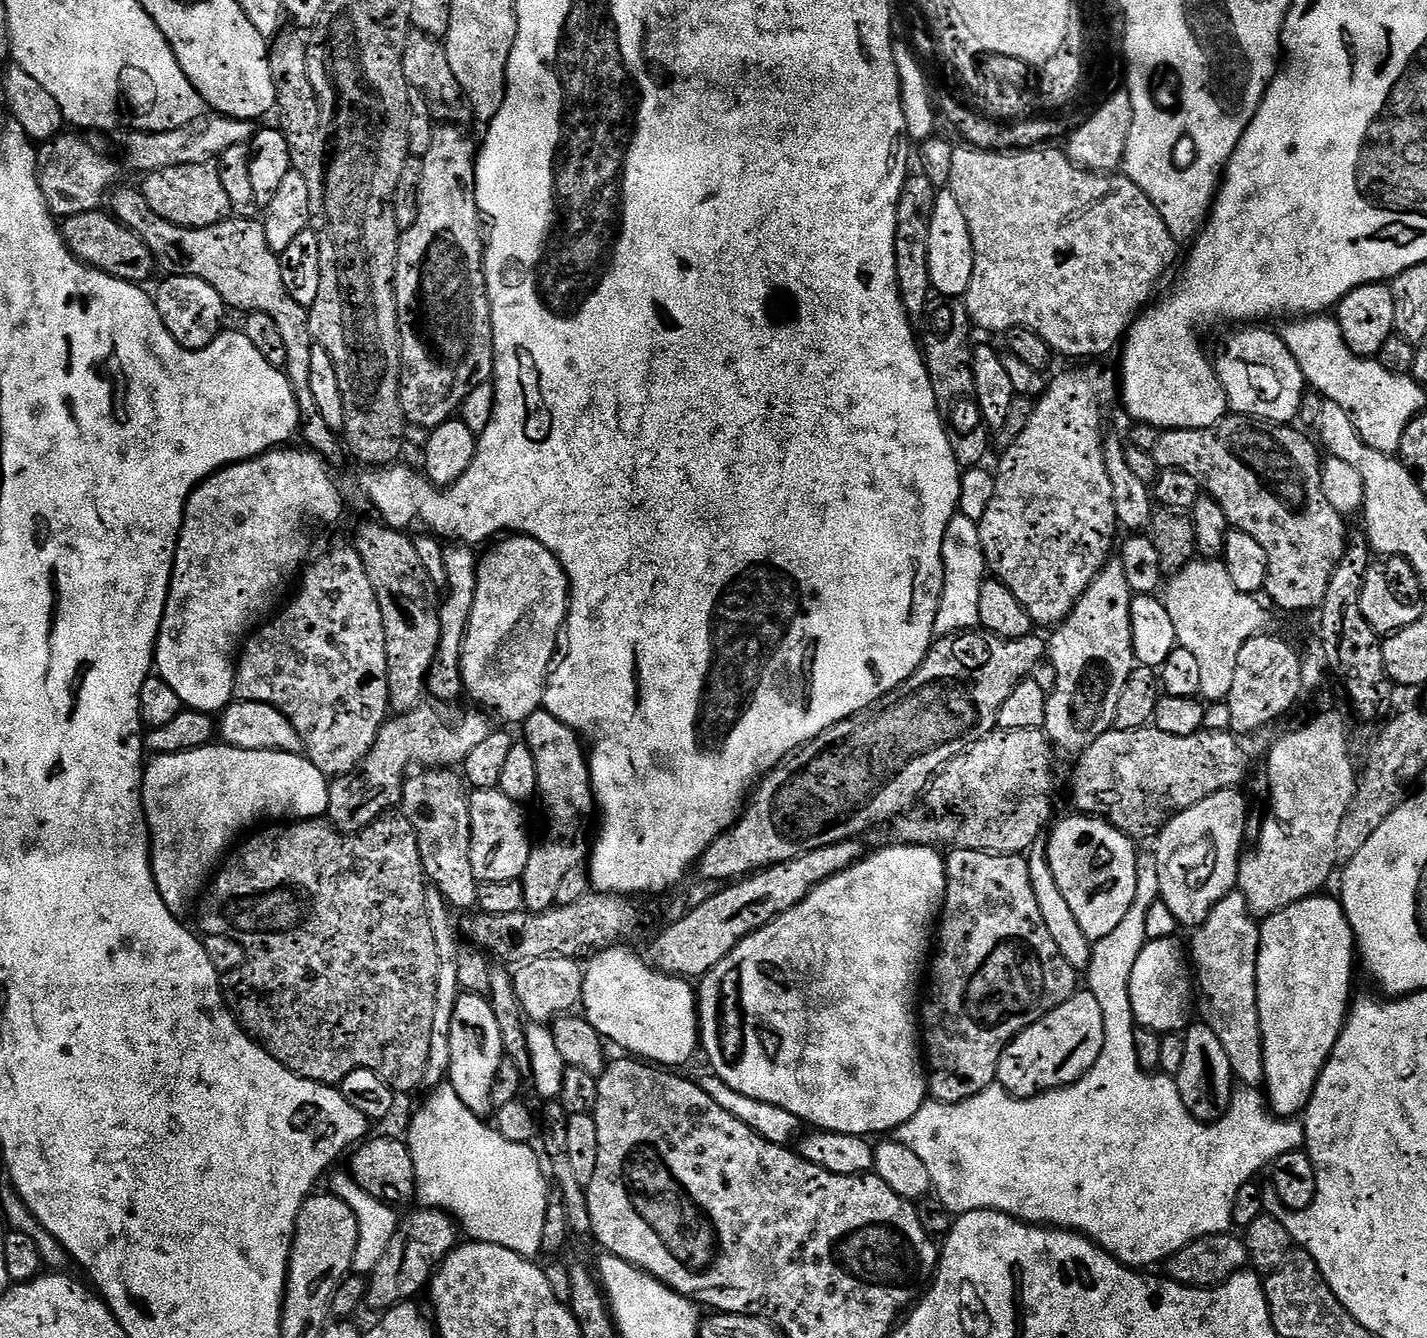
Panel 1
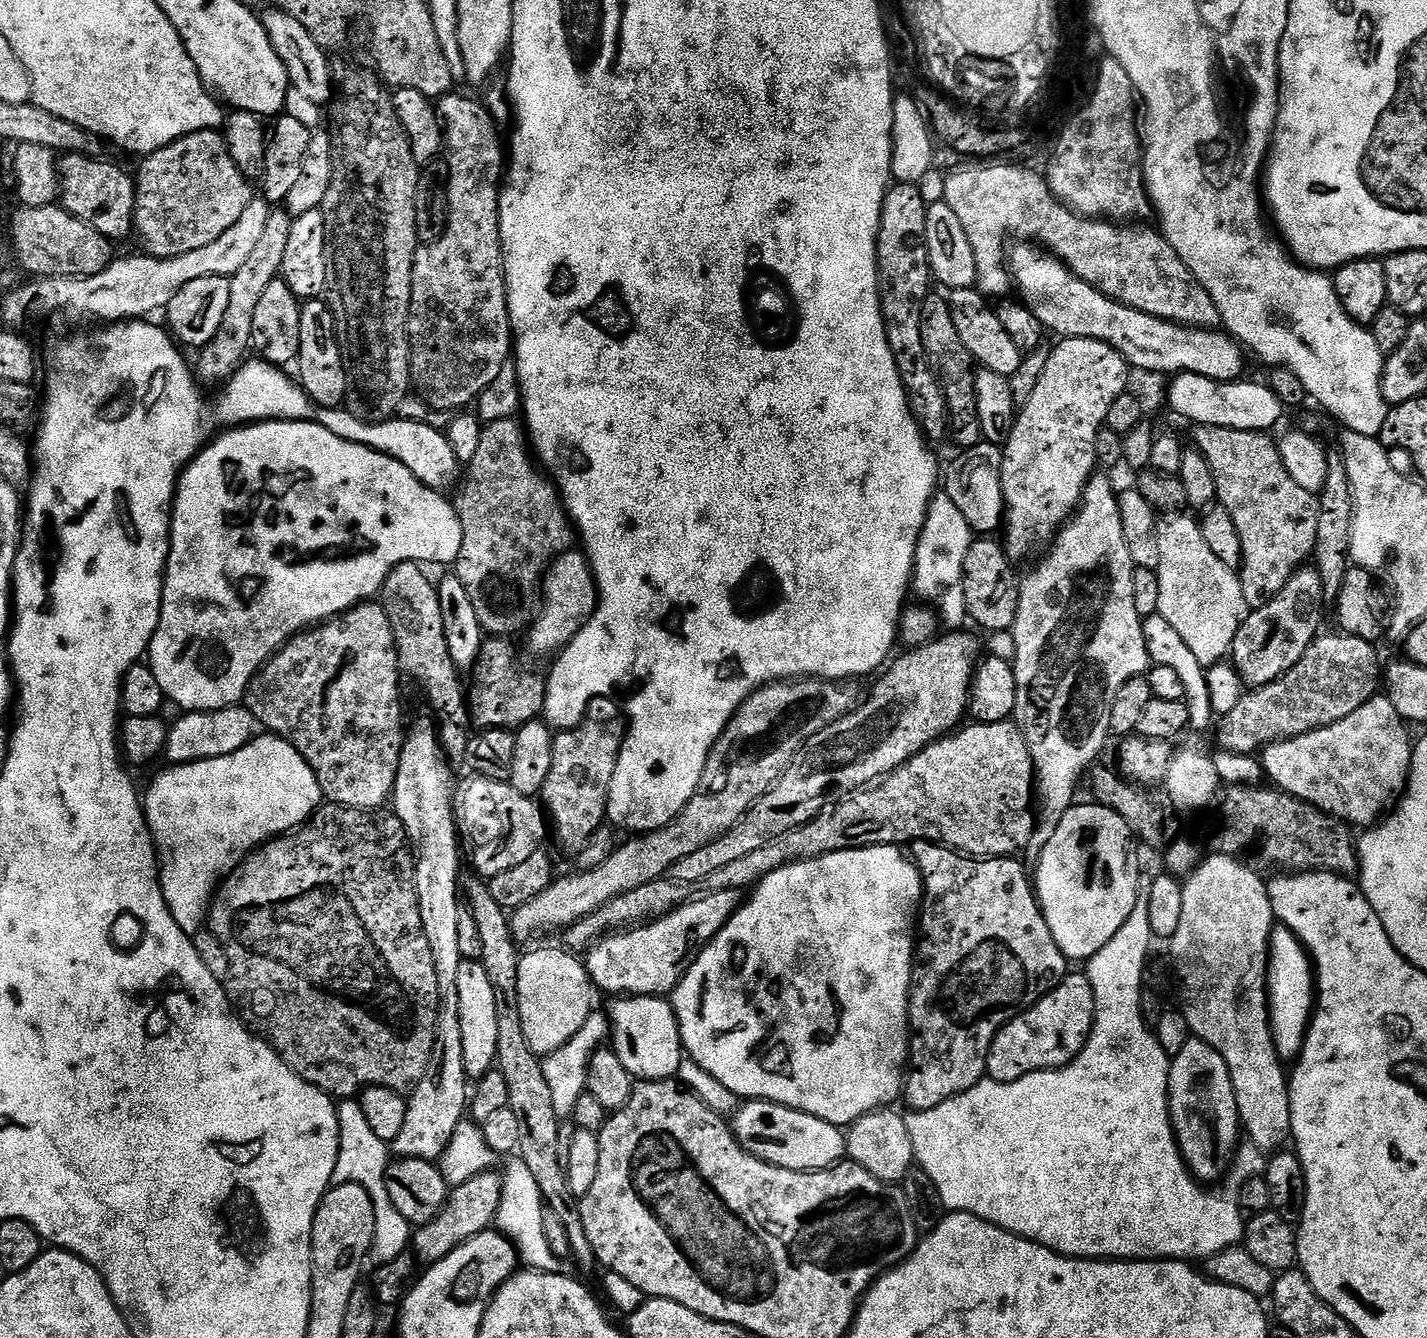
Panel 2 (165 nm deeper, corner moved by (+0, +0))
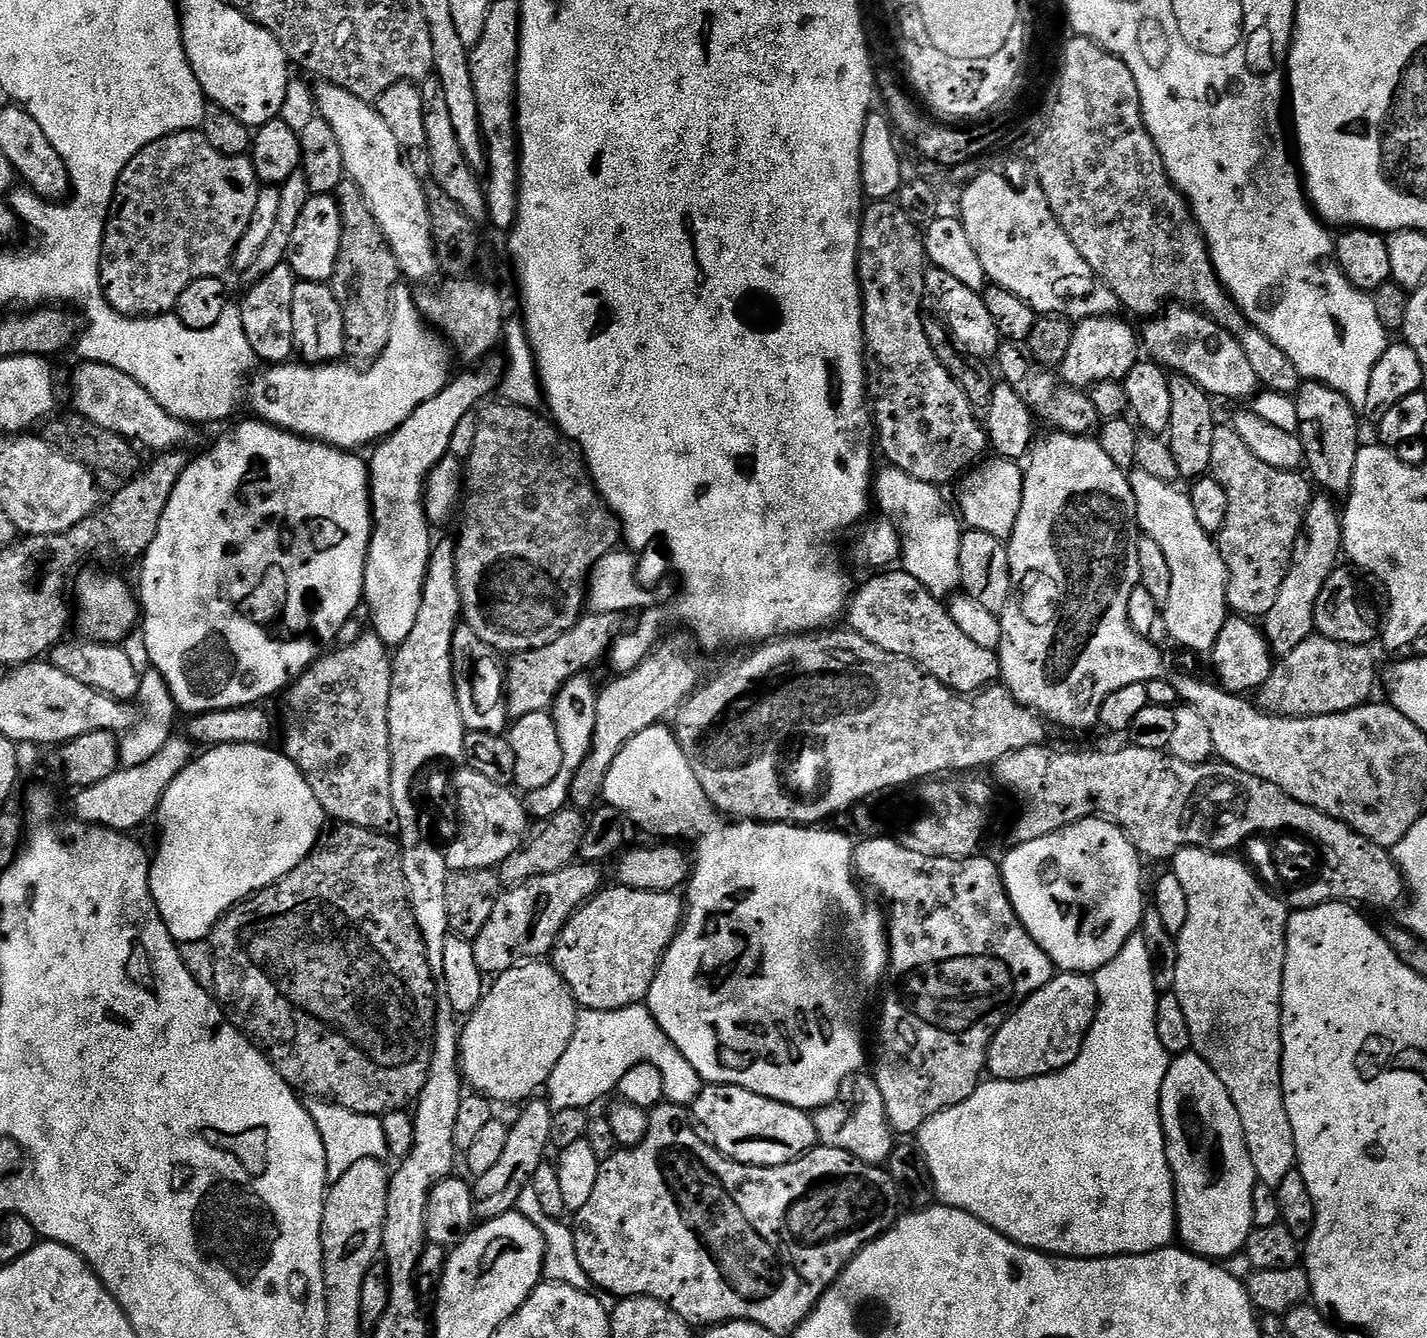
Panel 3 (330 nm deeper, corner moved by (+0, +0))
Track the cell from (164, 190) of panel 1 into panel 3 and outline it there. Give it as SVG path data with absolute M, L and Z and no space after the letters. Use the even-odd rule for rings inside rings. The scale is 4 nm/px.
M203 131L175 132L158 142L150 142L122 170L122 174L116 183L116 193L112 199L112 208L108 212L108 224L104 227L104 241L102 242L102 258L100 259L100 284L104 288L104 296L108 299L108 305L118 314L133 318L151 318L171 313L176 307L178 298L182 298L182 290L190 286L190 282L198 282L198 278L210 278L211 276L223 277L227 268L231 269L234 264L236 247L242 242L246 230L256 213L258 198L262 185L258 174L254 170L251 159L247 155L227 156L206 139Z

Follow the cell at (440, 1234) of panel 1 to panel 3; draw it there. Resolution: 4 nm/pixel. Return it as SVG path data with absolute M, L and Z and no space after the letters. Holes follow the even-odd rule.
M544 1098L529 1099L523 1108L524 1113L516 1121L511 1121L506 1138L506 1151L501 1155L500 1161L491 1170L486 1170L486 1174L475 1177L477 1221L493 1220L513 1211L520 1203L522 1190L531 1185L534 1170L538 1170L538 1166L545 1163L547 1156L544 1155L548 1152L548 1144L550 1148L554 1140L554 1133L550 1130L554 1109Z

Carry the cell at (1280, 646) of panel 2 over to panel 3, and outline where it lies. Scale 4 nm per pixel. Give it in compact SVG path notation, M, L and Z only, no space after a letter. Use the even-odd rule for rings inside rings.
M1316 494L1302 522L1302 530L1296 539L1292 565L1288 567L1286 582L1282 582L1282 590L1278 590L1278 599L1270 614L1262 618L1264 639L1277 657L1283 657L1297 649L1313 635L1316 626L1316 603L1318 594L1322 594L1322 586L1326 586L1326 578L1336 571L1342 560L1344 546L1344 525L1341 513L1336 512L1337 501L1328 494Z

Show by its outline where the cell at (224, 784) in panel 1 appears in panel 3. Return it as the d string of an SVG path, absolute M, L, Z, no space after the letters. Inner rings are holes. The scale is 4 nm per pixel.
M217 744L209 747L205 756L197 755L192 763L188 764L170 782L170 786L164 792L164 797L158 809L158 821L160 820L160 849L154 852L150 863L150 890L154 902L158 906L158 914L170 930L172 939L185 944L186 942L198 942L208 940L212 933L212 928L216 923L232 908L235 908L241 901L255 895L271 884L277 883L282 877L290 874L298 865L312 854L322 833L325 831L324 823L326 817L318 798L314 798L314 790L306 782L303 772L294 766L290 757L285 756L283 751L272 749L272 746L262 744Z

